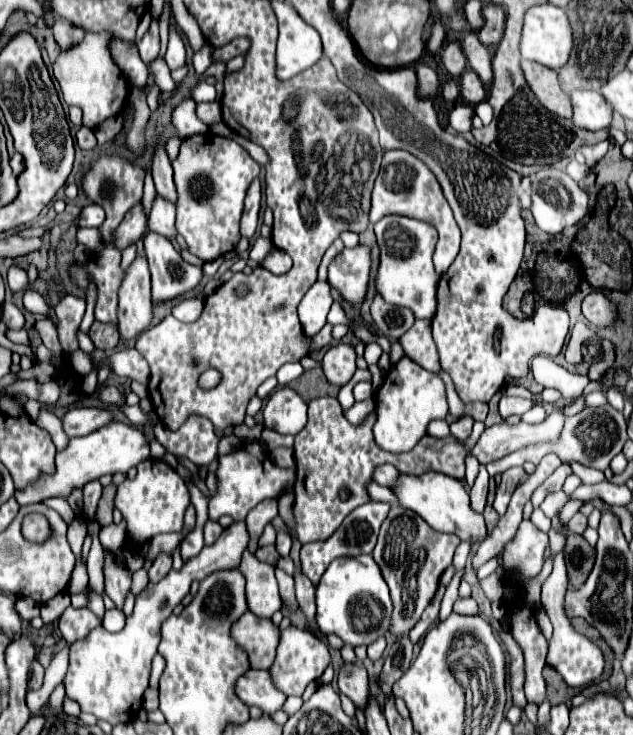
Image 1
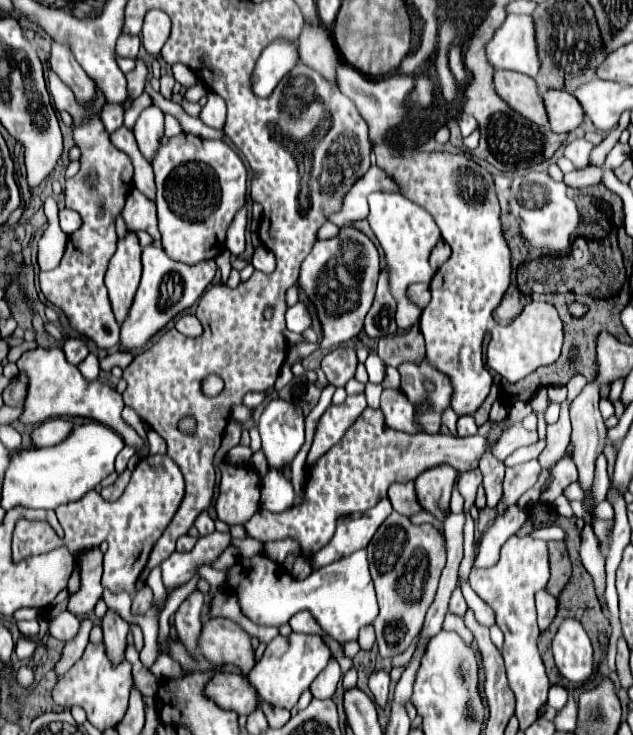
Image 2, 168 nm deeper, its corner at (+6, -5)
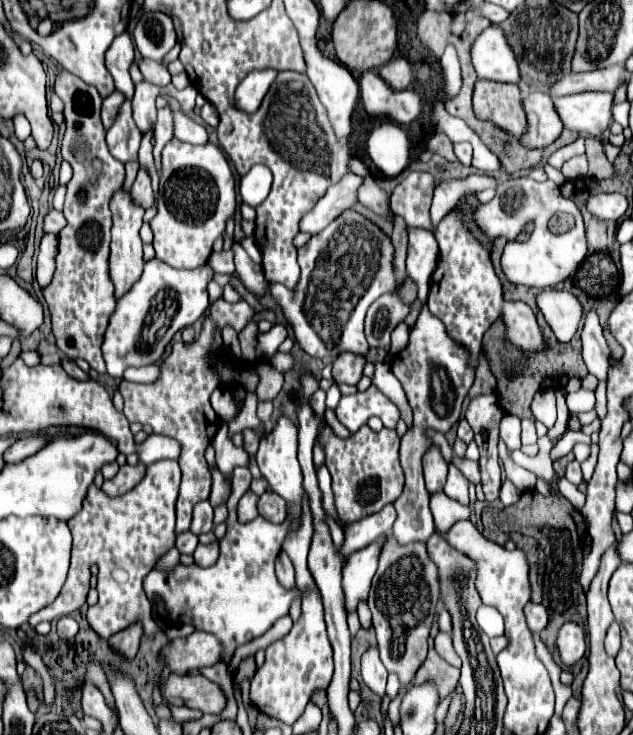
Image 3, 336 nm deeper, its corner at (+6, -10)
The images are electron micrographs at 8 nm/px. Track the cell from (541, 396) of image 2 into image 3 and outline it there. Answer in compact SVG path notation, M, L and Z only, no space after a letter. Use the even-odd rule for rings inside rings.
M553 389L538 391L532 401L532 413L536 421L544 423L548 429L556 421L556 397Z

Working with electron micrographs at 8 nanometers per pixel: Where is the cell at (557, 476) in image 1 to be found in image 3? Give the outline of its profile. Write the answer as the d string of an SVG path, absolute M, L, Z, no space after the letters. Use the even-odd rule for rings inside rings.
M572 461L572 463L568 463L568 467L566 467L566 475L564 475L570 483L574 483L574 485L578 485L578 483L582 483L582 471L580 471L580 463L578 461Z

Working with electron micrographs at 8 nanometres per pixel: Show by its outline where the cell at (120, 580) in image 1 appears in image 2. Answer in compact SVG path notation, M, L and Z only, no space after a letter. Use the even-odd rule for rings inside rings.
M108 610L102 620L102 630L104 630L104 644L110 660L120 662L124 658L126 634L130 630L128 622L122 616L118 616L114 610Z

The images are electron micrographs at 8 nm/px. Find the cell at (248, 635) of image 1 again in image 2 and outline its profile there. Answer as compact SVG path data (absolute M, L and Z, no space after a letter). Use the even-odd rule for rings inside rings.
M210 618L202 626L198 650L210 662L238 666L244 676L256 666L250 634L228 618Z

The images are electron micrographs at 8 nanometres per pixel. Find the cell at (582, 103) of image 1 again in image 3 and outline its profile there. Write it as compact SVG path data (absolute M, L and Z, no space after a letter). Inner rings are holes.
M530 93L522 99L526 111L528 129L522 135L522 145L530 149L544 149L562 133L562 121L554 111L552 97L548 93Z

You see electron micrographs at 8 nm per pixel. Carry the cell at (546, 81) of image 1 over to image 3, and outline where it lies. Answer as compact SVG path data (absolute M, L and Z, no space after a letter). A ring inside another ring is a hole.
M478 79L472 95L474 115L490 121L510 135L526 131L526 113L520 103L520 89L514 83L496 83Z

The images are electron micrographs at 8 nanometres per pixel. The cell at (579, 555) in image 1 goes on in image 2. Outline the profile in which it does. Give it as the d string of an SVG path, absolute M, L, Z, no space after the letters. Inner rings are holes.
M556 540L548 542L548 552L550 552L550 582L546 590L558 596L562 594L562 586L570 582L570 558L566 554L564 542L556 542Z

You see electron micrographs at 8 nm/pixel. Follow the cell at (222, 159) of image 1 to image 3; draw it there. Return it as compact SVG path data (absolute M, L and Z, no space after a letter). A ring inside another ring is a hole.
M170 139L162 151L158 215L150 221L156 259L174 269L202 267L212 253L214 239L226 229L226 219L234 217L234 209L236 181L222 149L214 143L190 145Z

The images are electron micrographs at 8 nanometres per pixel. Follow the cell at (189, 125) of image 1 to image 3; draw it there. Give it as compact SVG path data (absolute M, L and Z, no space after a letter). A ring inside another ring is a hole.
M166 107L158 111L158 119L154 125L154 165L158 173L161 169L162 149L170 139L172 139L172 109Z

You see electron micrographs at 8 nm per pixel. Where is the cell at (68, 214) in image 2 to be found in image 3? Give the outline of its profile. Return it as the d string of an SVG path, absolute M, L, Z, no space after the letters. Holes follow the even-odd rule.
M50 209L48 215L44 217L44 233L58 233L64 225L66 225L66 219L56 209Z

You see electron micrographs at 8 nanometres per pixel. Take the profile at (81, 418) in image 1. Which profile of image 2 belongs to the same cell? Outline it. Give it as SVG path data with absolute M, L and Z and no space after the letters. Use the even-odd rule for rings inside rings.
M64 418L48 420L32 432L32 442L36 446L56 446L70 434L72 428L74 428L74 424L70 420L64 420Z

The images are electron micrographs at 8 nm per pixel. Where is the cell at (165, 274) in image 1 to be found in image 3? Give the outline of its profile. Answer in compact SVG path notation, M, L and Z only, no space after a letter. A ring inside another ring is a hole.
M158 259L148 261L142 277L126 295L122 295L122 299L116 301L116 309L110 315L102 343L108 375L122 377L128 367L142 367L160 361L172 337L184 327L196 323L208 311L210 303L206 287L212 275L214 271L208 265L194 271L180 271Z

